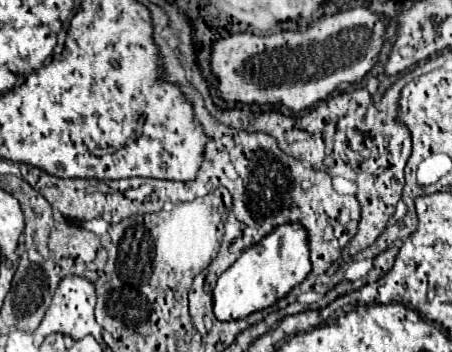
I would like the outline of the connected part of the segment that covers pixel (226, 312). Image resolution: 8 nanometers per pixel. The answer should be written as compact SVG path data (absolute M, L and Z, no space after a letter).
M297 222L273 228L257 244L249 246L217 280L213 288L213 314L217 320L239 320L257 310L269 308L281 300L293 286L303 282L311 272L309 238Z

